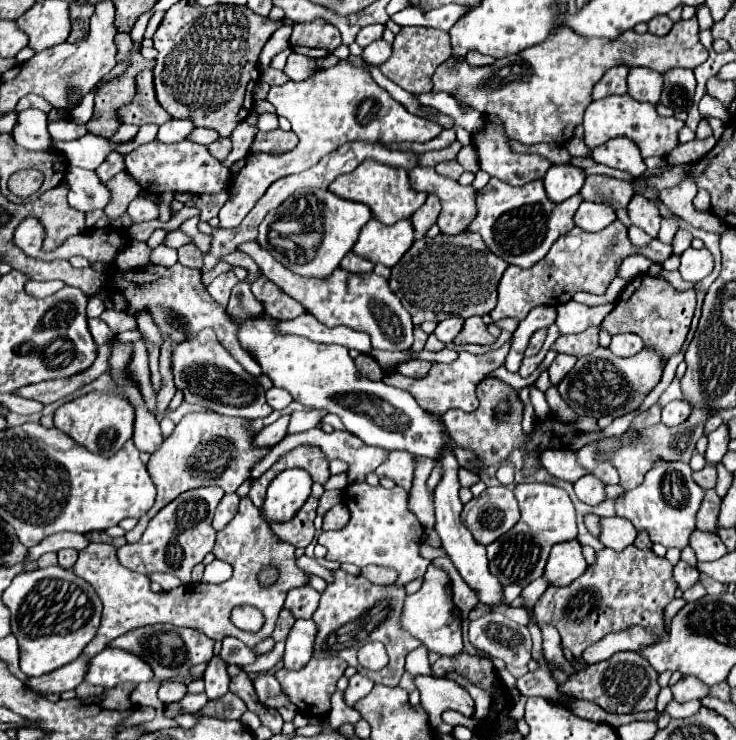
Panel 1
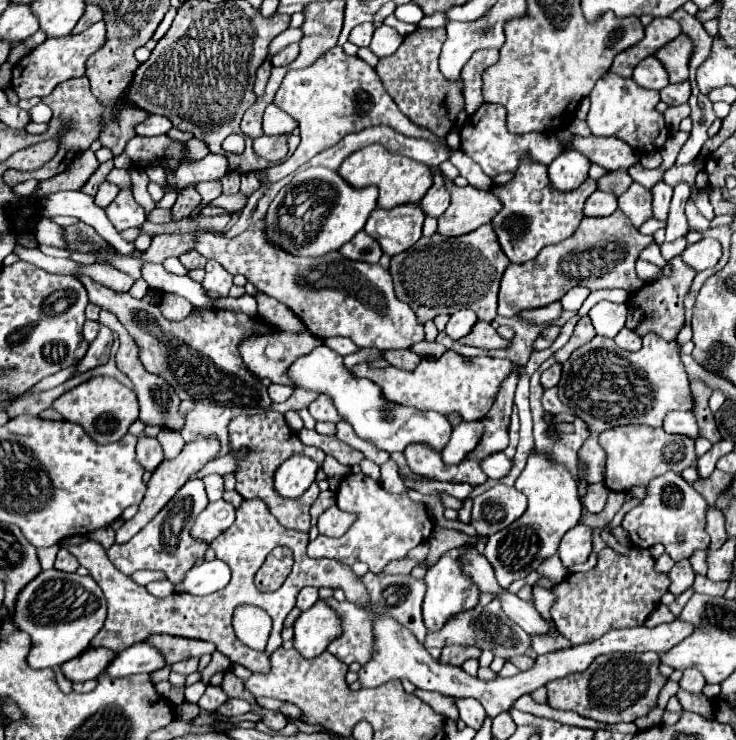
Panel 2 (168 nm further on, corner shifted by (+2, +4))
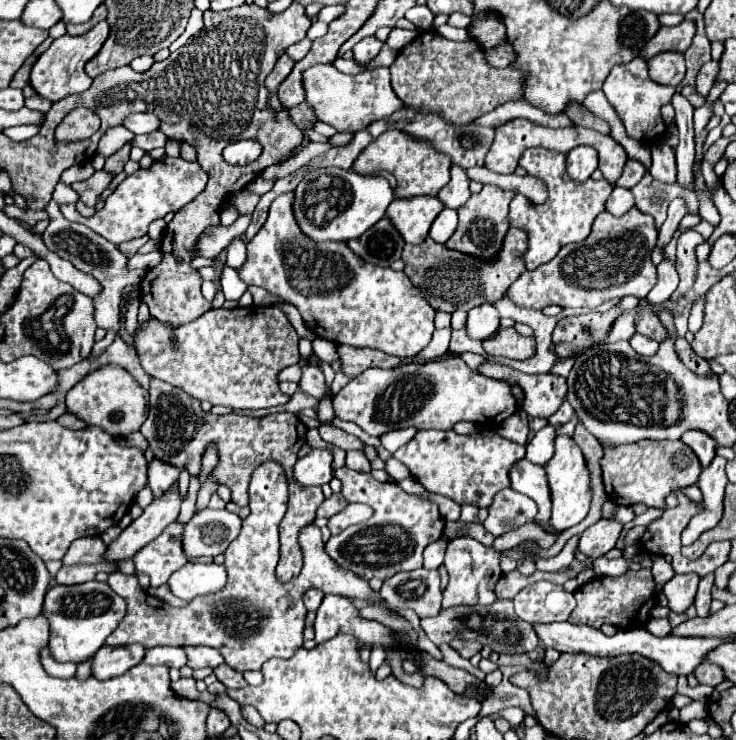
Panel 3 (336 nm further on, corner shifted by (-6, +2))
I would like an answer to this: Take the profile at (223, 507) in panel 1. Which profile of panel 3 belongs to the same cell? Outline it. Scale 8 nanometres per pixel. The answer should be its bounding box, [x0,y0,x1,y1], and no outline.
[182,508,240,558]

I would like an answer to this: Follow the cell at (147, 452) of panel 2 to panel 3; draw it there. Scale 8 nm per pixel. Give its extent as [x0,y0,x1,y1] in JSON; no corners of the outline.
[148,462,180,498]

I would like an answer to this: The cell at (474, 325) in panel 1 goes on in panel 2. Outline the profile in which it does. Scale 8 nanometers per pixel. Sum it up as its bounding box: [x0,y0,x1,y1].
[458,320,508,348]

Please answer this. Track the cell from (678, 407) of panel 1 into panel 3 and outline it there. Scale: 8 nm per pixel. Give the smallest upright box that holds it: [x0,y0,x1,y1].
[682,430,716,468]

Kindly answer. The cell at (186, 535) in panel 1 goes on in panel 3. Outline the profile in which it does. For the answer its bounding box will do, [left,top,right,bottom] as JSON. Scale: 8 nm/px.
[134,522,188,588]

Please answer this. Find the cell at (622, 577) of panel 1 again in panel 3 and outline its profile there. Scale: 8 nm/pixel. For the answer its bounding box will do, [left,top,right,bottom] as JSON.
[570,568,654,628]

